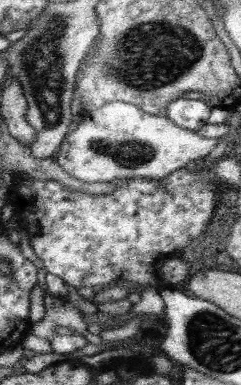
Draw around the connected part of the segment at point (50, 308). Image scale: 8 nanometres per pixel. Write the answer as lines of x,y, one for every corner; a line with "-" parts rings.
39,269
37,272
37,282
44,290
44,304
45,304
45,316
36,323
30,325
29,331
39,338
45,338
49,340
52,336
55,336
55,328
57,326
65,326
71,330
76,330
81,334
87,332
87,324
80,315
80,310
77,306
69,302
49,294
48,288
45,284
47,272
43,269

